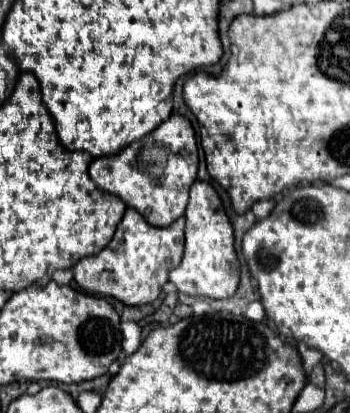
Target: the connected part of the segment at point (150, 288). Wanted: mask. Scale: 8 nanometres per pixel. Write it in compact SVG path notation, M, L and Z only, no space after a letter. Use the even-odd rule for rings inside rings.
M126 209L108 247L104 247L98 255L80 259L72 267L72 273L74 281L88 293L114 297L124 305L144 305L152 303L160 295L162 285L168 281L168 271L180 263L182 251L184 217L158 229L148 225L136 209Z

